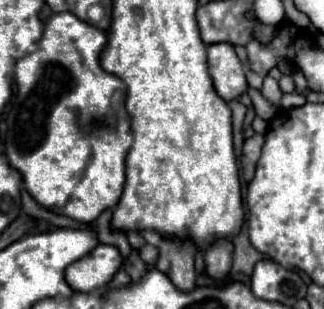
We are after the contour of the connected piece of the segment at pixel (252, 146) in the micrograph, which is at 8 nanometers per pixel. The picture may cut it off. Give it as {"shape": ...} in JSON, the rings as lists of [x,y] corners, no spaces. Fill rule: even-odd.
{"shape":[[[254,135],[254,137],[250,137],[250,139],[246,139],[246,143],[244,143],[244,155],[242,155],[242,167],[244,167],[244,171],[242,171],[242,175],[244,175],[244,179],[250,183],[252,181],[252,177],[254,177],[254,169],[256,169],[256,161],[258,161],[258,157],[260,157],[260,151],[262,151],[262,145],[264,145],[264,135]]]}

